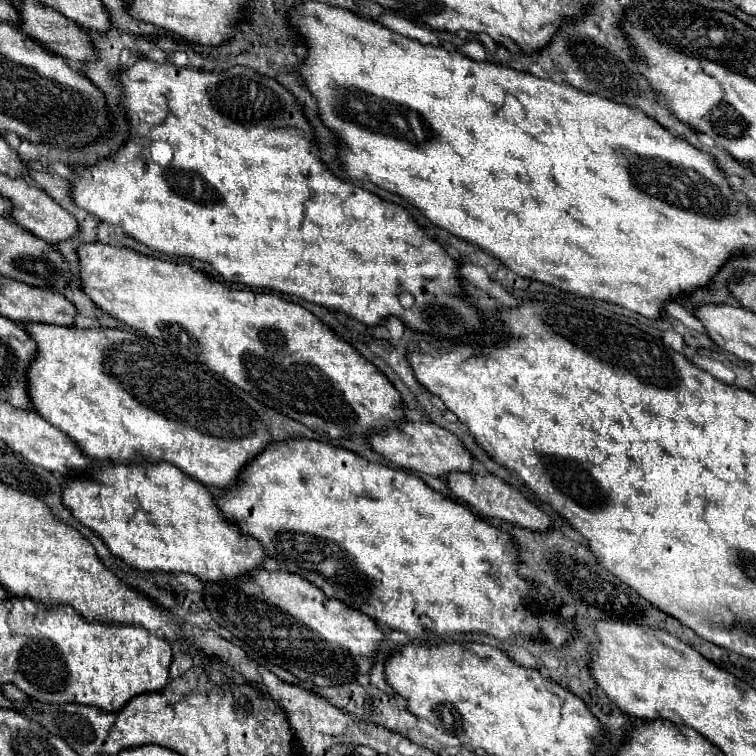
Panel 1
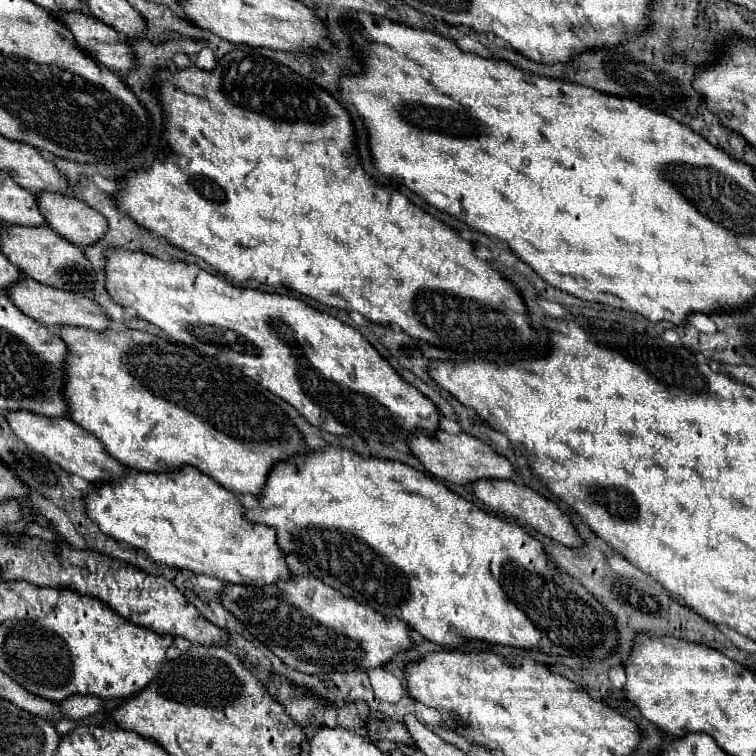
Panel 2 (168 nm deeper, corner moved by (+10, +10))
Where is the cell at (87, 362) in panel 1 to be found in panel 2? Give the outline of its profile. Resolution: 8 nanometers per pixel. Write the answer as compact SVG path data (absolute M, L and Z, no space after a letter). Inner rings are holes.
M62 326L60 330L62 340L66 342L66 346L70 348L68 356L66 356L66 402L70 408L70 420L74 420L76 424L80 424L82 428L86 428L88 432L92 432L94 436L98 436L104 444L104 448L124 466L132 468L132 470L140 470L140 472L174 472L180 470L184 466L194 466L200 472L204 472L206 476L214 478L218 484L222 484L224 488L236 492L236 494L252 494L252 496L260 496L266 484L266 478L270 474L270 470L274 468L274 464L278 464L280 460L286 460L294 454L306 454L308 446L300 434L298 438L298 428L294 426L294 422L290 420L290 416L280 408L278 402L282 402L278 396L270 394L264 386L258 386L258 382L254 382L252 378L246 378L242 372L238 372L238 380L236 380L236 368L230 368L226 364L220 364L216 356L208 356L202 354L194 348L176 344L176 342L168 342L164 338L158 338L154 334L148 332L140 332L140 330L128 330L128 332L94 332L94 330L86 330L86 328L74 328L74 326Z

